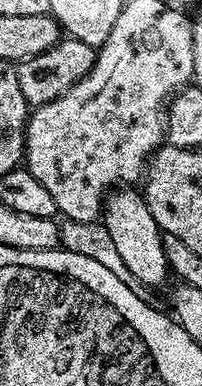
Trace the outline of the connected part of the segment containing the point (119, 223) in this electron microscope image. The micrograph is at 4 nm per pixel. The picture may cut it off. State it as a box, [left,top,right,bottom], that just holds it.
[102,189,170,289]

